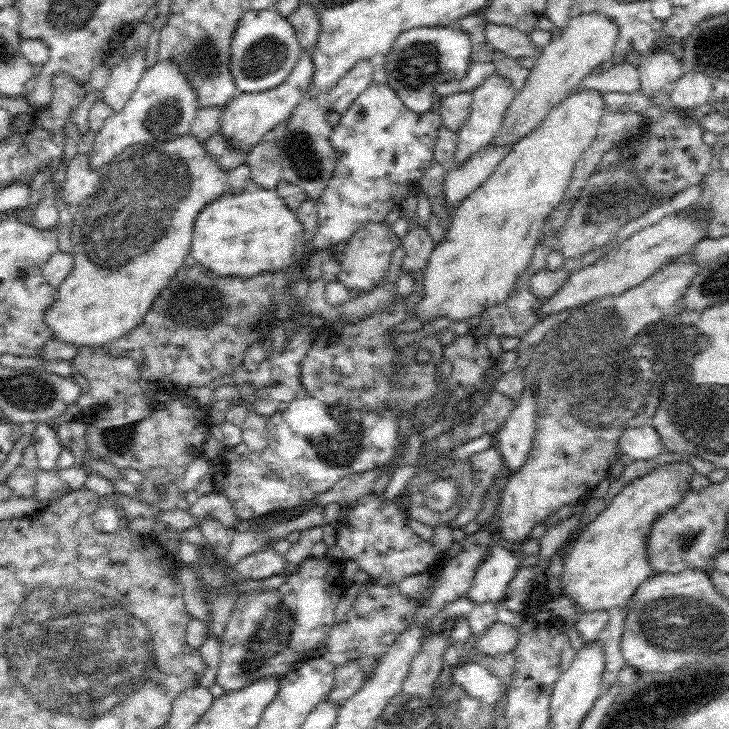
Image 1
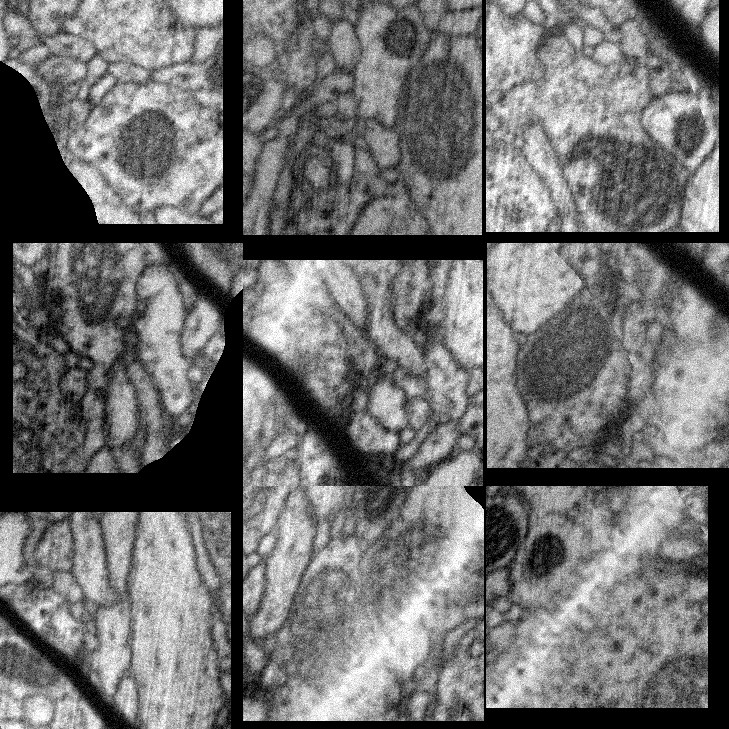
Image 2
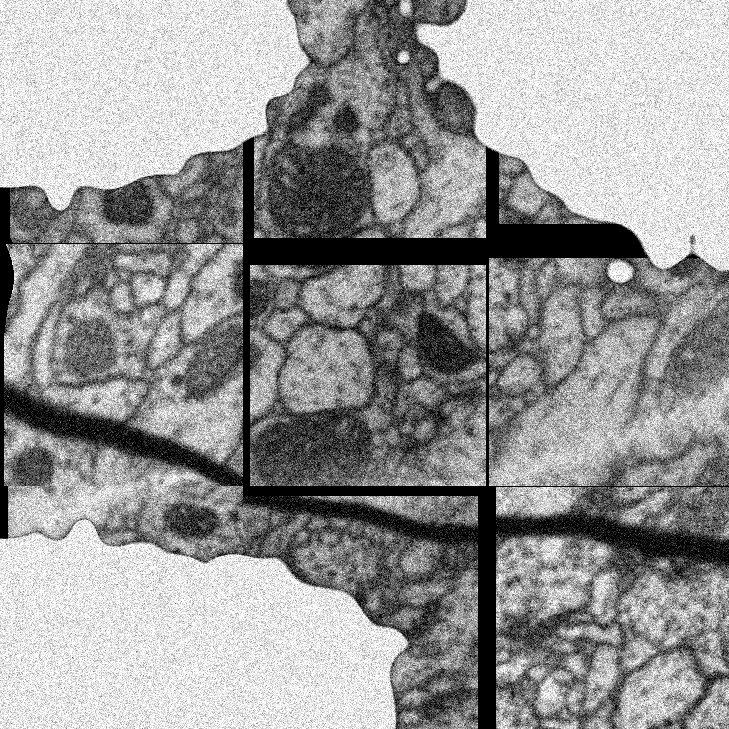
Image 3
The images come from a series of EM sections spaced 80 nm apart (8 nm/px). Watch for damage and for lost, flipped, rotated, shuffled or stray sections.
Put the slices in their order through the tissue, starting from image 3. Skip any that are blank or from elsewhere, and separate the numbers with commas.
3, 2, 1

